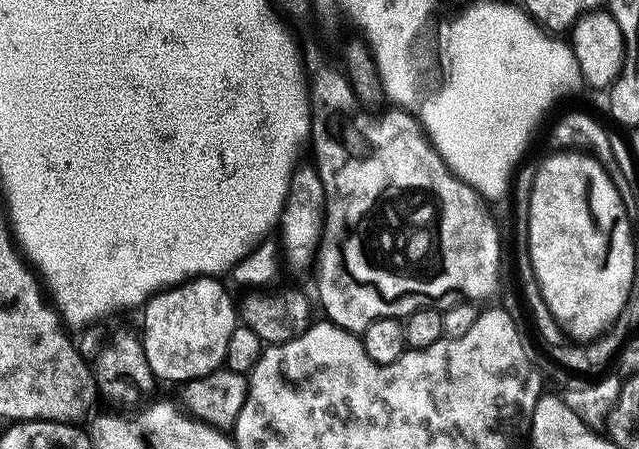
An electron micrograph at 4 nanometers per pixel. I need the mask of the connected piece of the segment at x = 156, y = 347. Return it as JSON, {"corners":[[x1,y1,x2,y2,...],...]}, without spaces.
{"corners":[[197,277,164,289,146,302,141,340,152,375,160,382,186,383,224,364,230,336,237,326,237,305,221,282,214,277]]}

